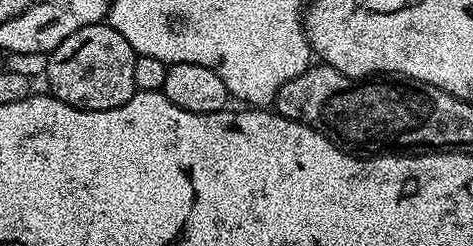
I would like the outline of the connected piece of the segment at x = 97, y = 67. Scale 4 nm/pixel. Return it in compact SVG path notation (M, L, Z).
M108 23L88 25L67 35L67 39L48 54L44 80L49 81L48 92L71 107L107 111L127 103L138 92L135 83L137 59L131 43Z

